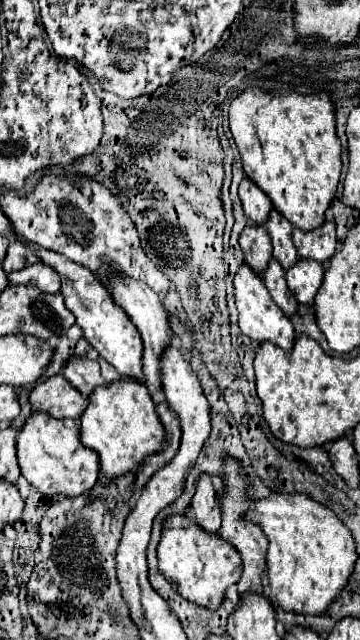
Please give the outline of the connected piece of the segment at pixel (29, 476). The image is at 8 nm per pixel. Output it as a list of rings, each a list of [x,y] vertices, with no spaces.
[[[35,412],[17,436],[17,460],[23,478],[41,494],[81,496],[93,488],[99,476],[99,458],[95,450],[81,446],[77,420],[57,420],[51,414]]]

